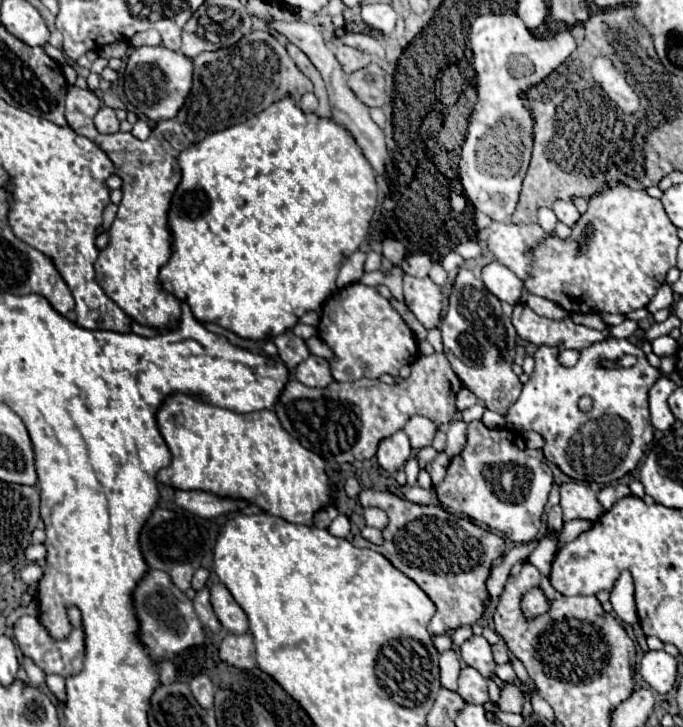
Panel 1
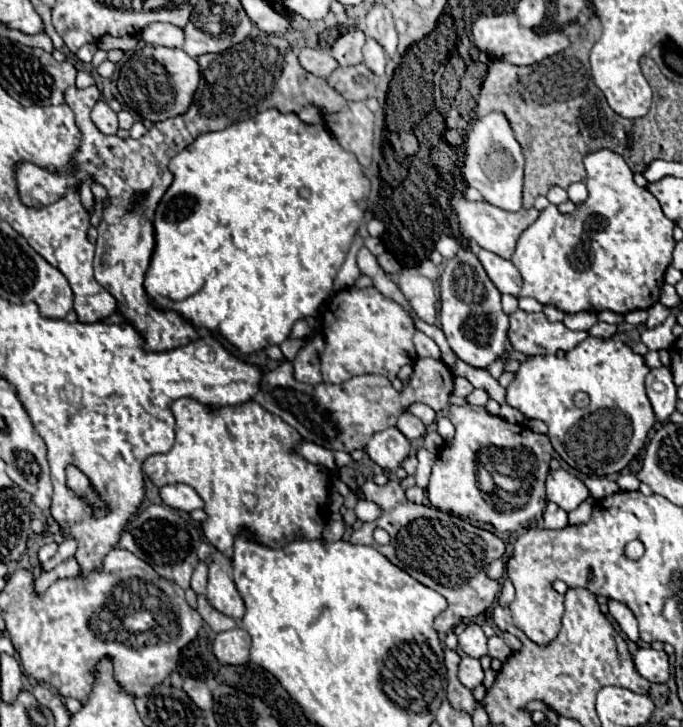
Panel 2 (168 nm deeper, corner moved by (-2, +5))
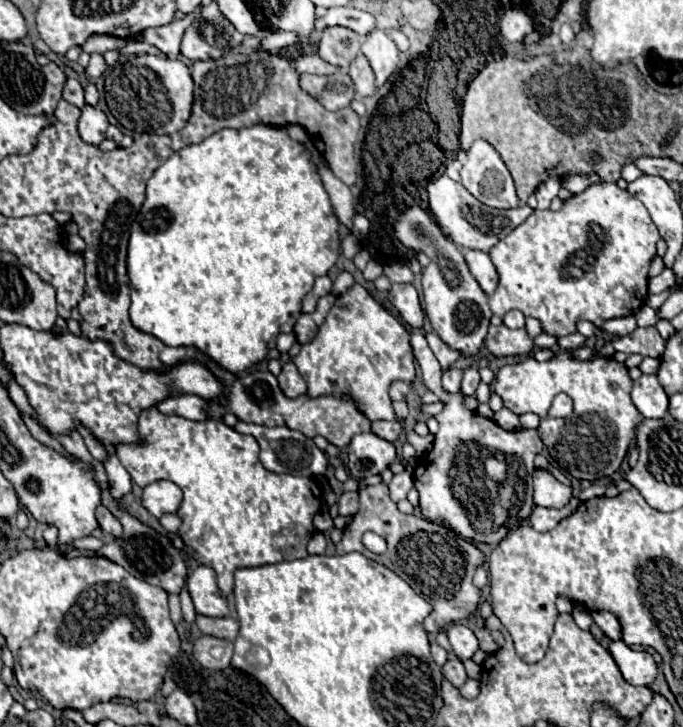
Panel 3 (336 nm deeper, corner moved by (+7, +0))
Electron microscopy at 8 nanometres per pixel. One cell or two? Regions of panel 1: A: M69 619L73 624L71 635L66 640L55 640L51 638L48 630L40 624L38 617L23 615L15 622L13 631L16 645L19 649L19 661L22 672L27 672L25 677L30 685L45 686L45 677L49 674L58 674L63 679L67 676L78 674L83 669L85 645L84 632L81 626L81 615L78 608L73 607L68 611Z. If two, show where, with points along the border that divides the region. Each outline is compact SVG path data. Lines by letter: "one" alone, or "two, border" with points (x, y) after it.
A: two, border (19, 654), (26, 655), (45, 675)

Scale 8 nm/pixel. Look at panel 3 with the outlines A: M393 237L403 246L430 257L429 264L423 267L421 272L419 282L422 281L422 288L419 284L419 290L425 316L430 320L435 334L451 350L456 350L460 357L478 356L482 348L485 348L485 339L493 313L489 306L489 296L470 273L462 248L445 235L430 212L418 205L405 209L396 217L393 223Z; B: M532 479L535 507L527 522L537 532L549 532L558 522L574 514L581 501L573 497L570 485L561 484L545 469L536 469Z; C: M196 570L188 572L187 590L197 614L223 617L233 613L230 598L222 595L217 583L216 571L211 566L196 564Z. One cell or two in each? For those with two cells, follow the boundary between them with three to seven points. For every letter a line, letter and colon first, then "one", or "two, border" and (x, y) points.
A: one
B: two, border (572, 496), (562, 507), (535, 506)
C: one

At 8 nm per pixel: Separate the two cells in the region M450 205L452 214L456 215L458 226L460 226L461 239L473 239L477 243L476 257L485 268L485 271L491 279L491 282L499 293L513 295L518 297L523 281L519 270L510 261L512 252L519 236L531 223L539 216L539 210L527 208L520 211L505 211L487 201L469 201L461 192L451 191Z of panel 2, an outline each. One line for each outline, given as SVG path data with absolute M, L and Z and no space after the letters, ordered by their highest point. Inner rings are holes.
M451 191L450 205L452 214L456 215L458 226L460 226L461 239L473 239L477 243L477 249L483 248L486 251L492 251L499 257L510 260L512 252L519 236L531 223L539 216L539 210L527 208L520 211L505 211L487 201L469 201L461 192Z
M483 248L477 249L475 254L499 293L513 295L513 297L519 296L523 281L512 261Z

